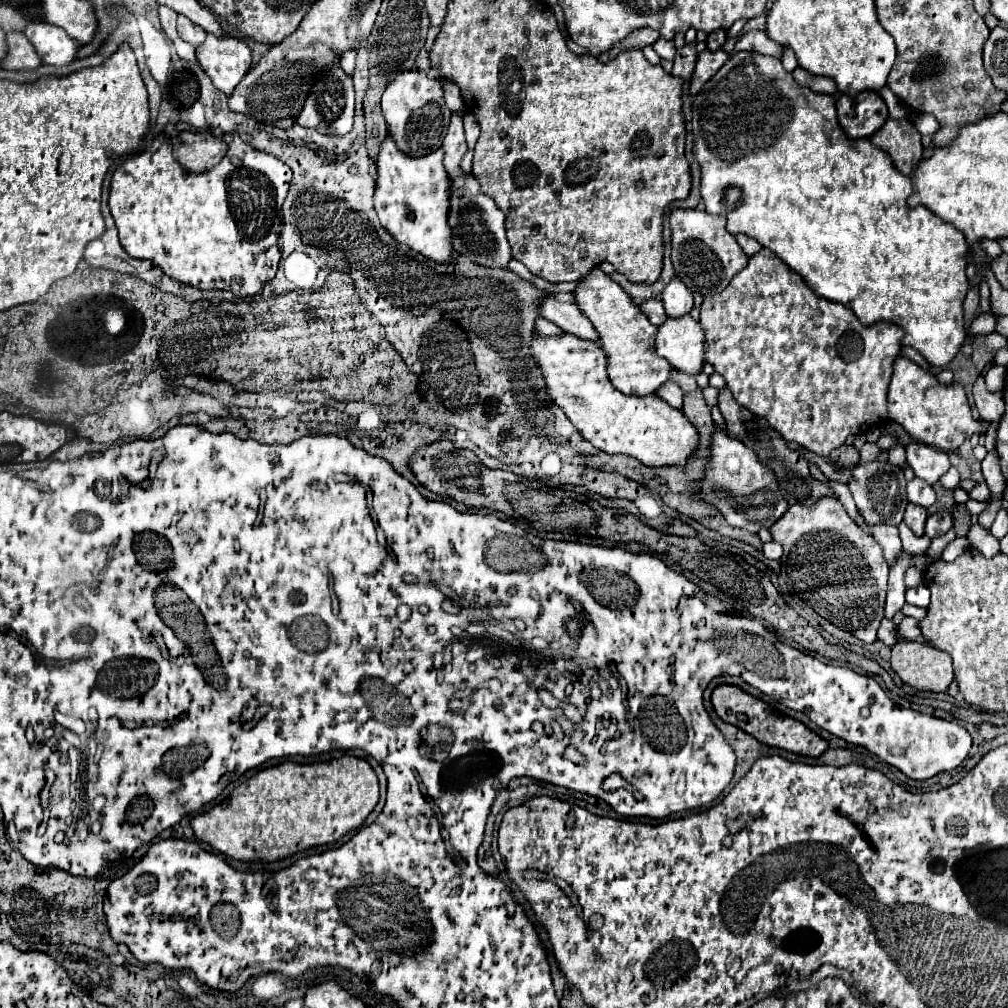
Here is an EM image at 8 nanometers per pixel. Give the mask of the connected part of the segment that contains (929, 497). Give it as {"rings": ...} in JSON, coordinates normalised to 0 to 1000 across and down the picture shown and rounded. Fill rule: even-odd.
{"rings":[[[906,475],[900,479],[900,495],[906,501],[914,501],[918,505],[922,505],[928,499],[928,487],[922,479],[916,479],[914,475]]]}

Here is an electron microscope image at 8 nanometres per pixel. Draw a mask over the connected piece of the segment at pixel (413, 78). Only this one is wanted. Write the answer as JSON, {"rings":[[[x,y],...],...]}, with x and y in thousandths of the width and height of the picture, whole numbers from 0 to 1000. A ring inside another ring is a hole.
{"rings":[[[402,70],[400,74],[394,74],[380,92],[378,108],[384,120],[386,134],[402,154],[420,156],[438,146],[439,136],[443,134],[447,110],[441,104],[436,78],[426,78],[420,70]]]}

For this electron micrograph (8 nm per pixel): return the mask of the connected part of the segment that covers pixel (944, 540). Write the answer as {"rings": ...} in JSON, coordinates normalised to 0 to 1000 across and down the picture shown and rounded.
{"rings":[[[943,524],[941,529],[938,529],[938,531],[934,533],[928,533],[928,535],[924,537],[924,541],[922,541],[922,545],[918,547],[918,551],[922,551],[924,555],[932,555],[932,553],[934,553],[934,549],[936,549],[936,545],[938,545],[938,541],[939,541],[941,537],[945,537],[947,534],[948,528]]]}

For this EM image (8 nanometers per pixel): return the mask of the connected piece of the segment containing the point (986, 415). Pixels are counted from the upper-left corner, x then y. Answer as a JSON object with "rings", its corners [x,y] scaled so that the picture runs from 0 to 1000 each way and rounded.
{"rings":[[[971,374],[967,378],[967,382],[965,382],[965,396],[967,396],[967,402],[971,406],[973,416],[977,416],[977,418],[993,418],[993,414],[997,410],[995,390],[979,388],[975,374]]]}

